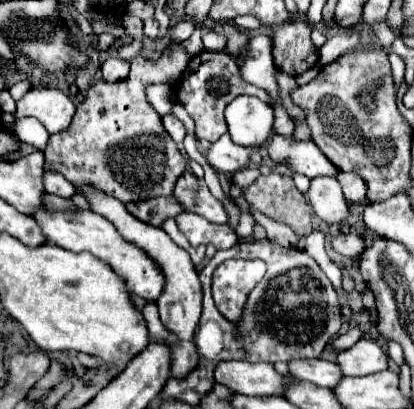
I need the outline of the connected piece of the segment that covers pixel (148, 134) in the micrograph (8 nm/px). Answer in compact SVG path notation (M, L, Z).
M170 43L168 55L162 55L160 59L144 59L142 55L134 57L130 61L132 67L130 67L128 79L118 81L118 83L96 81L88 89L86 99L78 105L68 131L50 135L50 141L44 149L44 169L62 173L78 189L84 185L90 185L110 197L116 197L122 203L172 195L176 179L186 171L186 159L182 157L176 143L162 127L160 115L146 101L144 89L150 83L168 83L168 75L182 75L184 67L188 67L188 59L190 59L190 55L188 55L188 51L184 51L182 43Z

